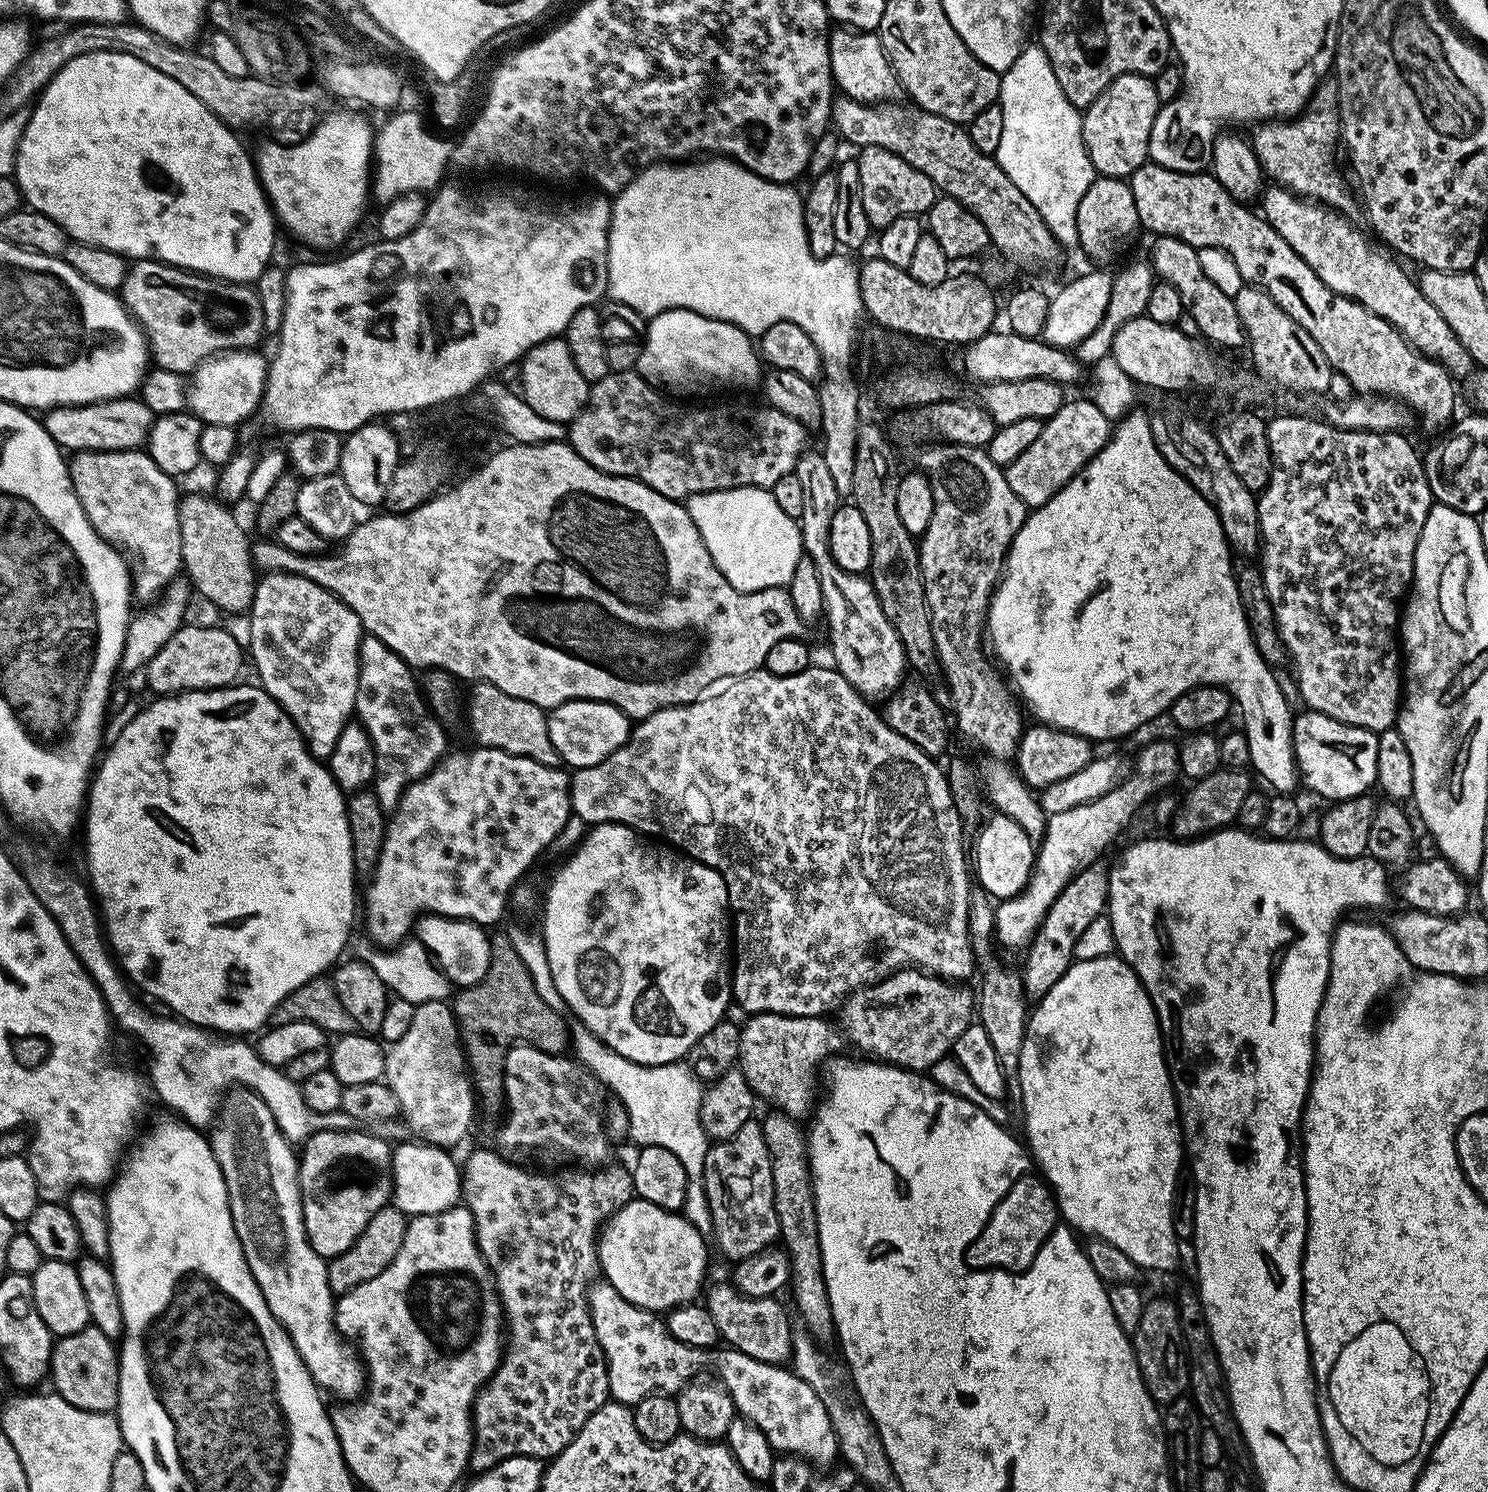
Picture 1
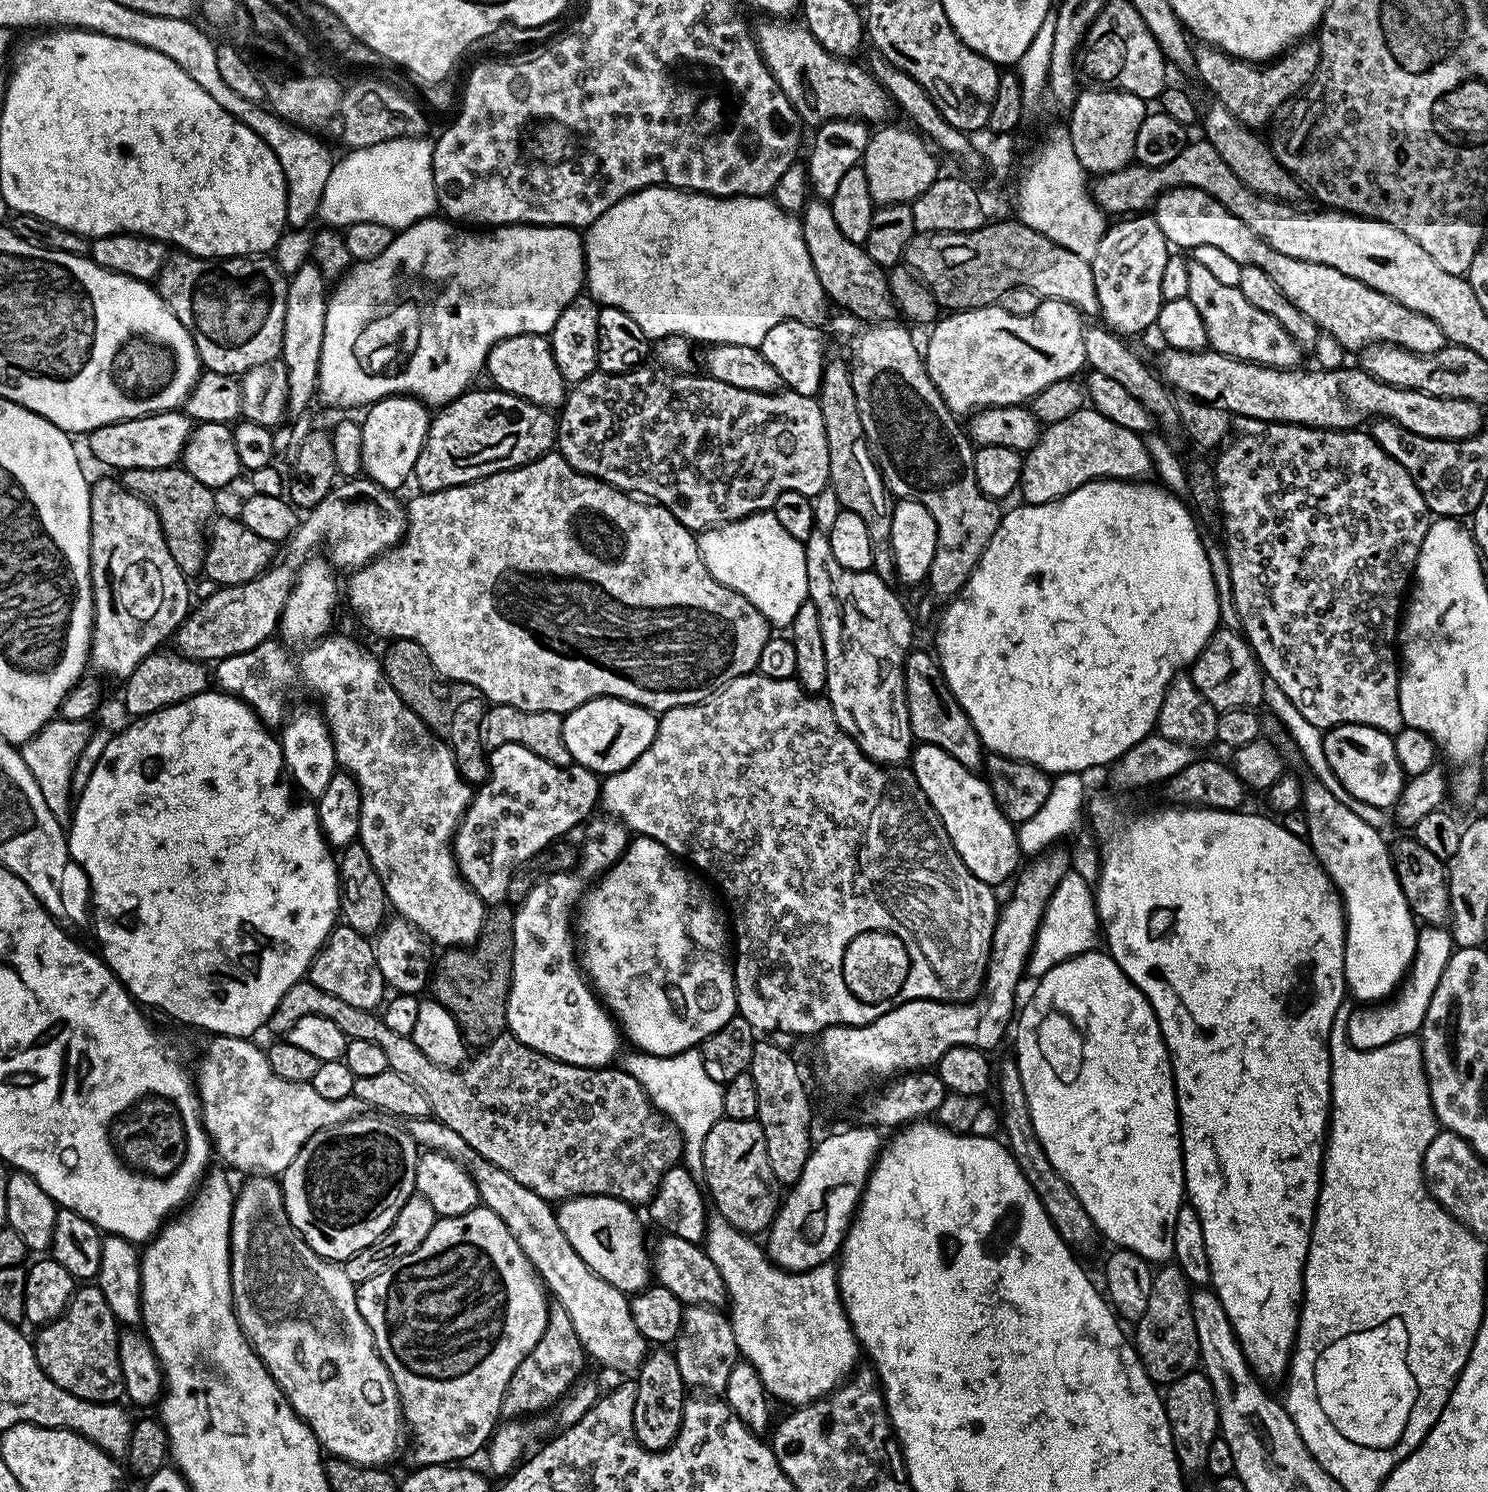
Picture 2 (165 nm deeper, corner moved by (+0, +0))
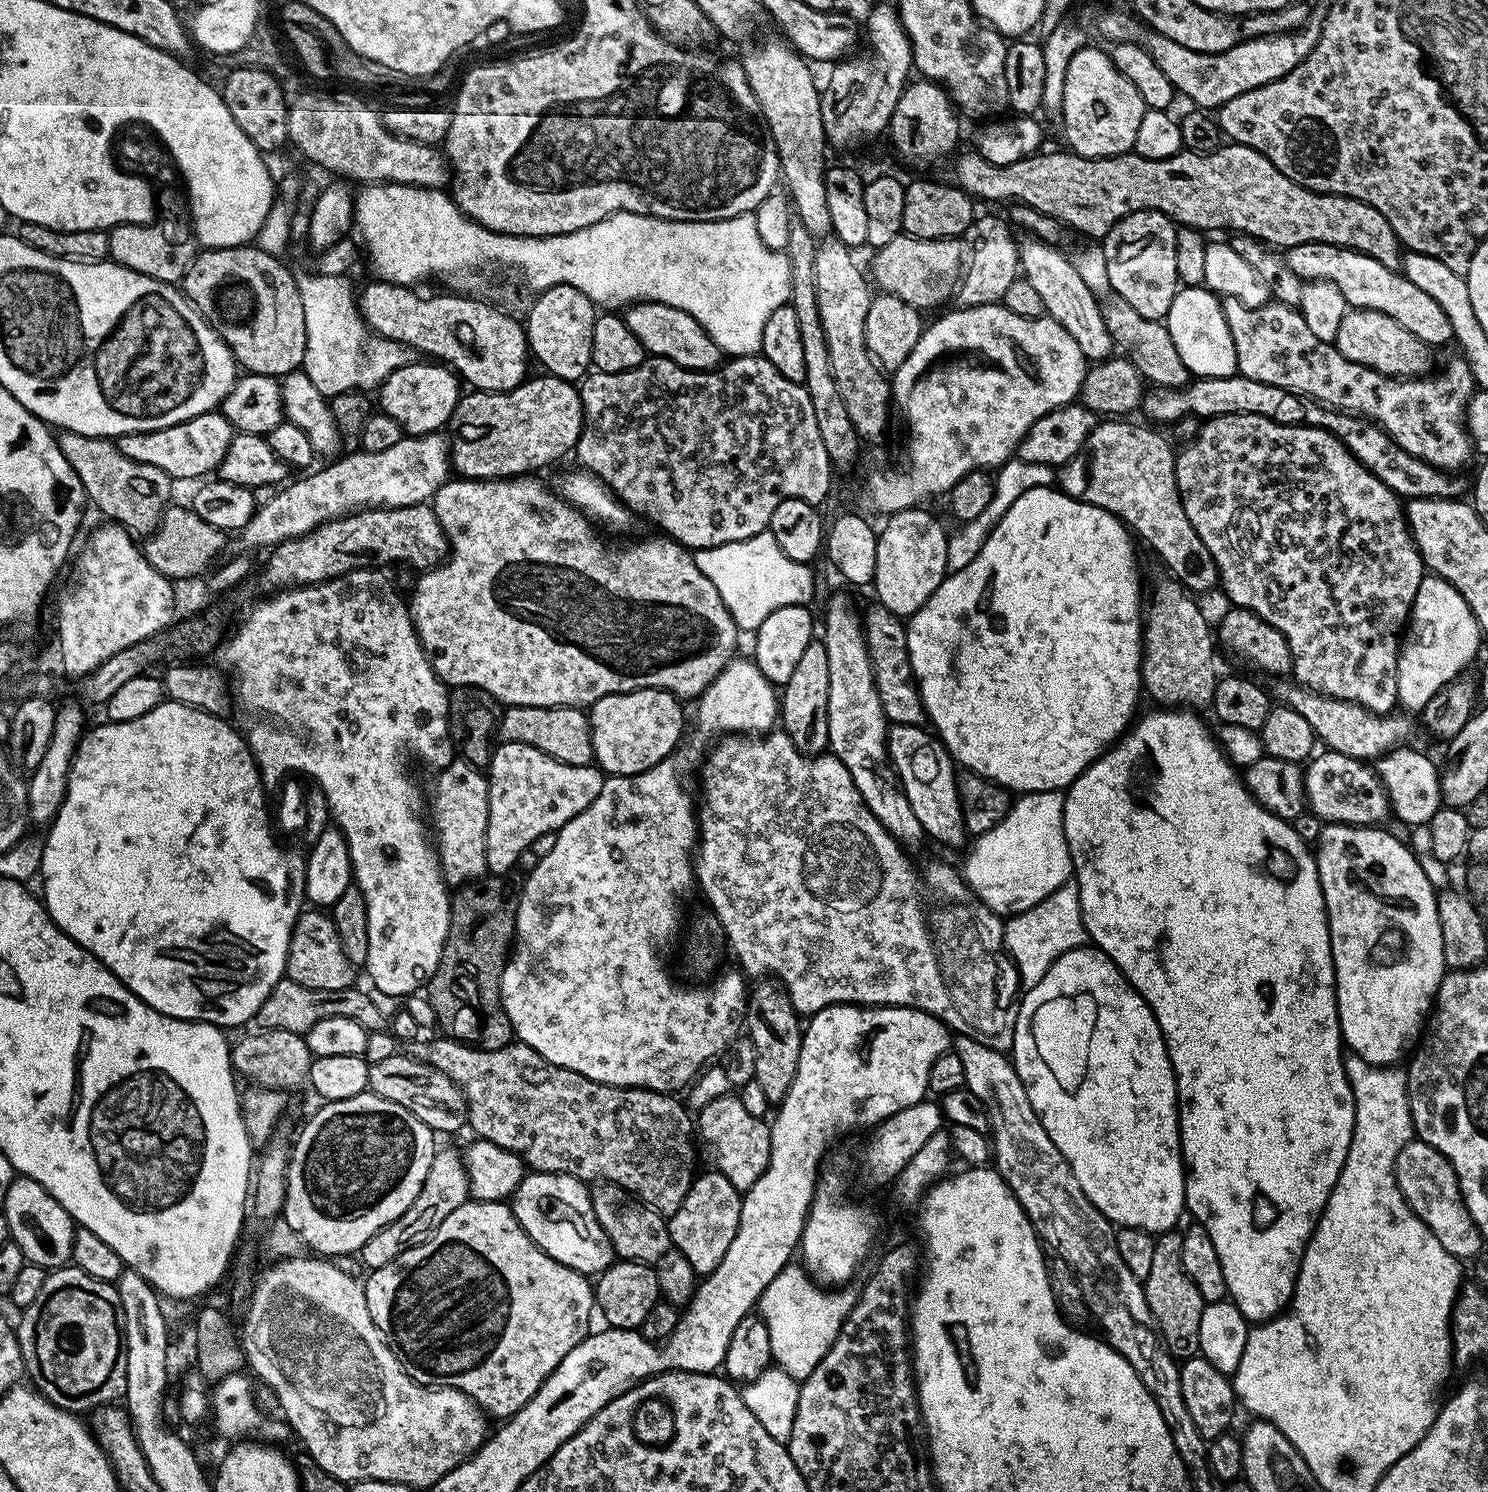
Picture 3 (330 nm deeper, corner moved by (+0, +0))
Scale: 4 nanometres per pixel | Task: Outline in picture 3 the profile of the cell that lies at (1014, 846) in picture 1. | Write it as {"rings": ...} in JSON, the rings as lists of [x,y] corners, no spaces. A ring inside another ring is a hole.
{"rings":[[[892,724],[888,730],[888,759],[892,761],[900,786],[914,810],[914,818],[940,844],[956,848],[966,837],[964,809],[960,807],[960,792],[956,788],[957,765],[944,744],[927,727],[915,724]]]}

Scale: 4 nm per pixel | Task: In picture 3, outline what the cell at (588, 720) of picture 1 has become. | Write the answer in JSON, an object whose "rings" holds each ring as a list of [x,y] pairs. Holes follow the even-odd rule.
{"rings":[[[657,688],[633,692],[614,692],[591,705],[588,725],[592,727],[594,760],[605,773],[633,776],[653,768],[677,751],[676,743],[684,732],[681,701]]]}

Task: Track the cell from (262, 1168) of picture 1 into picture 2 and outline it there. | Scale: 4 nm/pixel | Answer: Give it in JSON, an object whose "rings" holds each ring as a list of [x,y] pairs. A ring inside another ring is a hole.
{"rings":[[[252,1174],[247,1177],[244,1185],[239,1185],[232,1202],[232,1243],[230,1251],[232,1253],[232,1304],[236,1308],[236,1317],[240,1323],[240,1328],[244,1332],[244,1337],[251,1342],[252,1349],[260,1355],[260,1361],[270,1370],[270,1374],[278,1382],[278,1386],[286,1394],[290,1406],[301,1418],[310,1426],[310,1430],[316,1436],[321,1449],[329,1457],[337,1460],[349,1460],[352,1464],[362,1464],[365,1468],[379,1468],[388,1466],[388,1463],[399,1454],[405,1451],[406,1441],[410,1433],[404,1422],[404,1411],[400,1408],[400,1395],[392,1381],[390,1370],[382,1362],[382,1358],[376,1349],[376,1343],[372,1337],[370,1326],[358,1314],[358,1302],[356,1301],[357,1285],[346,1278],[343,1267],[339,1263],[331,1260],[323,1260],[294,1230],[290,1218],[286,1214],[284,1205],[284,1192],[280,1188],[280,1180],[271,1176]]]}

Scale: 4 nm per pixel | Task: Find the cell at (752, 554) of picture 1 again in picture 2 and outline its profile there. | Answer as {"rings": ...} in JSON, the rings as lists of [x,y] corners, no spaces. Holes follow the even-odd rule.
{"rings":[[[770,510],[756,512],[729,524],[720,524],[717,528],[707,528],[696,536],[696,545],[702,562],[706,570],[710,570],[712,577],[722,582],[722,586],[742,594],[742,598],[750,601],[768,619],[769,625],[776,627],[777,624],[780,627],[777,629],[787,629],[794,622],[794,614],[798,614],[798,610],[808,600],[804,545],[778,523],[778,518],[774,518]]]}

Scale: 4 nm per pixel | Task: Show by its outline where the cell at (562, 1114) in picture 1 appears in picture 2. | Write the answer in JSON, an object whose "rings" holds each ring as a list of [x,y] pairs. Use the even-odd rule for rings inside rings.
{"rings":[[[306,978],[299,980],[294,986],[290,986],[290,990],[286,990],[286,994],[282,994],[278,1006],[274,1006],[274,1014],[270,1014],[266,1028],[267,1031],[276,1032],[272,1034],[286,1034],[290,1030],[290,1026],[294,1026],[294,1022],[307,1016],[330,1018],[330,1022],[334,1022],[338,1026],[338,1030],[342,1030],[342,1034],[346,1034],[349,1040],[374,1042],[374,1046],[378,1046],[386,1053],[388,1071],[402,1074],[402,1078],[410,1078],[410,1082],[414,1082],[414,1086],[418,1086],[418,1090],[422,1090],[422,1094],[426,1094],[426,1098],[430,1102],[431,1115],[435,1119],[450,1126],[450,1130],[454,1130],[454,1134],[460,1135],[462,1142],[466,1142],[466,1146],[470,1146],[483,1160],[488,1160],[494,1166],[498,1166],[498,1170],[506,1170],[506,1174],[510,1174],[510,1178],[514,1178],[514,1182],[522,1182],[522,1186],[526,1186],[526,1190],[534,1190],[534,1194],[538,1194],[549,1202],[563,1202],[571,1200],[573,1196],[613,1196],[619,1200],[625,1200],[626,1203],[633,1206],[644,1206],[656,1195],[656,1189],[660,1187],[666,1170],[677,1167],[681,1163],[684,1154],[684,1139],[680,1137],[680,1132],[674,1126],[674,1122],[667,1116],[663,1116],[653,1106],[652,1099],[648,1097],[646,1090],[642,1090],[638,1078],[634,1078],[629,1072],[624,1071],[623,1067],[583,1068],[574,1066],[550,1058],[546,1054],[518,1042],[518,1038],[514,1035],[505,1034],[497,1038],[494,1043],[483,1045],[477,1051],[480,1053],[473,1060],[471,1057],[463,1066],[443,1068],[438,1066],[438,1062],[430,1062],[430,1058],[426,1058],[426,1054],[422,1054],[422,1050],[418,1050],[418,1046],[414,1046],[411,1036],[390,1030],[390,1026],[386,1026],[383,1015],[377,1014],[373,1010],[358,1010],[358,1006],[349,1006],[347,1002],[342,1002],[342,998],[334,998],[334,994],[326,994],[326,990],[318,990],[318,986],[314,986]]]}

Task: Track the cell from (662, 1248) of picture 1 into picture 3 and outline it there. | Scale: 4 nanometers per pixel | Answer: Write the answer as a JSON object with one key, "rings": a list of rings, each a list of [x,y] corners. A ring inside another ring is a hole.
{"rings":[[[557,1172],[525,1175],[510,1200],[516,1220],[529,1238],[562,1266],[585,1274],[599,1274],[614,1263],[612,1243],[594,1214],[592,1193],[585,1181]]]}

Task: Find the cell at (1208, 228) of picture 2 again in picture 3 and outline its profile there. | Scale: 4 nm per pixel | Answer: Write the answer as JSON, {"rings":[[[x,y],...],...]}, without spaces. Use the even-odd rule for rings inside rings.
{"rings":[[[1299,244],[1283,253],[1286,266],[1298,274],[1303,281],[1325,280],[1333,283],[1341,291],[1347,307],[1365,308],[1386,314],[1398,322],[1398,326],[1406,326],[1414,338],[1426,342],[1430,346],[1449,343],[1452,340],[1450,318],[1442,311],[1442,306],[1404,277],[1403,271],[1387,268],[1378,262],[1378,258],[1370,258],[1366,254],[1356,252],[1353,248],[1339,248],[1333,244]]]}

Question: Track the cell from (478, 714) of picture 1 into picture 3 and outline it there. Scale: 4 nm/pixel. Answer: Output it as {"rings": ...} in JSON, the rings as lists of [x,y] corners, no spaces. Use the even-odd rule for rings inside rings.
{"rings":[[[546,706],[505,707],[504,713],[498,716],[498,732],[500,740],[505,744],[521,744],[534,746],[534,750],[542,750],[550,758],[570,766],[586,766],[594,760],[592,745],[592,727],[588,725],[589,713],[580,706],[563,708],[547,708]]]}

